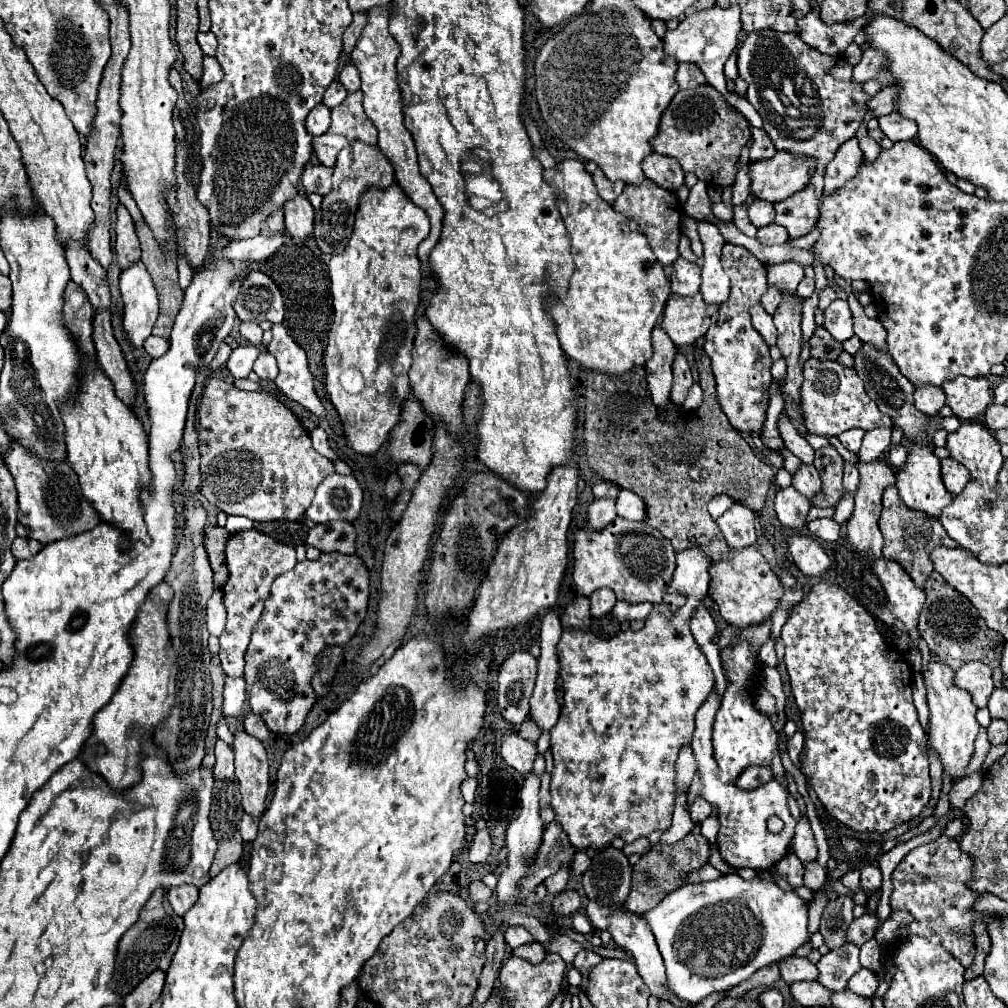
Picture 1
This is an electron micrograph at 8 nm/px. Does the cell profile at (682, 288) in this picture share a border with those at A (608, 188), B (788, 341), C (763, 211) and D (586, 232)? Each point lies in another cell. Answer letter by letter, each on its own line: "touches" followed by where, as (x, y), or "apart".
A: apart
B: apart
C: apart
D: touches (669, 285)

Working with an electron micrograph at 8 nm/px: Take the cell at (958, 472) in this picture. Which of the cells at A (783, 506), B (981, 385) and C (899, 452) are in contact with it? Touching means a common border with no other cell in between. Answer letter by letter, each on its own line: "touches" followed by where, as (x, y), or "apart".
A: apart
B: apart
C: apart

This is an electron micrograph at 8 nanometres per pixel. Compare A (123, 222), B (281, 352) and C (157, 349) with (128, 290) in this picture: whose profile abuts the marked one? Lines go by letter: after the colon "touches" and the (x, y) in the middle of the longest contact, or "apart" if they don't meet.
A: touches (131, 264)
B: apart
C: touches (144, 341)

